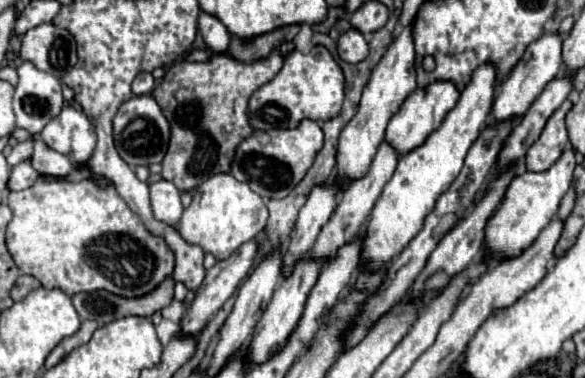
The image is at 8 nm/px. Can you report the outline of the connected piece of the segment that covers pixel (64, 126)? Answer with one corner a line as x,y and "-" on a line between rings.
67,104
61,114
41,130
41,138
51,150
65,154
75,166
87,164
93,156
95,128
77,106

